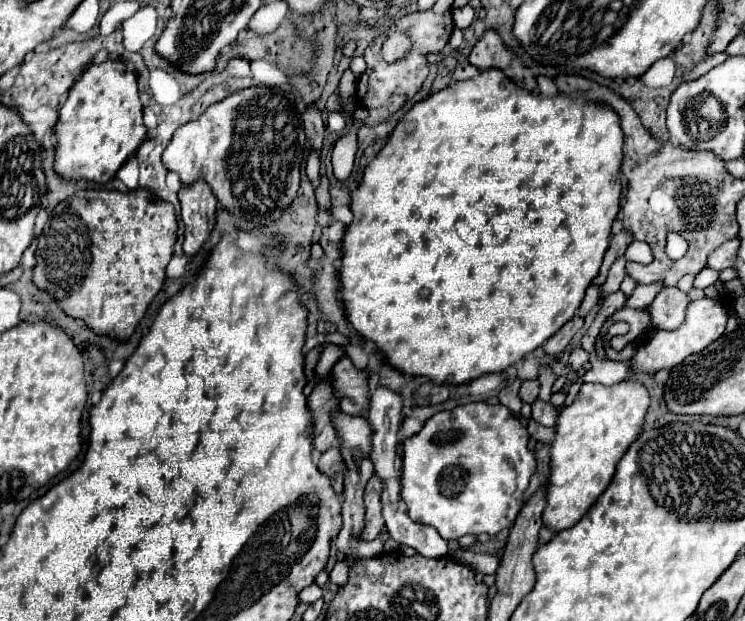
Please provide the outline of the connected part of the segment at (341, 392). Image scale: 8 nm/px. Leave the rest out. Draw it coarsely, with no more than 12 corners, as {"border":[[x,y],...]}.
{"border":[[341,358],[331,378],[341,410],[361,416],[369,404],[369,374]]}

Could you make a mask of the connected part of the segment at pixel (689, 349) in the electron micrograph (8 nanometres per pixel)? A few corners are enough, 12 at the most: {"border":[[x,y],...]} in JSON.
{"border":[[693,300],[673,332],[649,330],[629,360],[637,372],[673,368],[725,332],[729,304]]}

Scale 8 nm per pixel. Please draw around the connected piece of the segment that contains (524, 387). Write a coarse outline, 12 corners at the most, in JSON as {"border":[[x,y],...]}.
{"border":[[527,380],[521,384],[519,396],[523,402],[535,402],[539,382]]}

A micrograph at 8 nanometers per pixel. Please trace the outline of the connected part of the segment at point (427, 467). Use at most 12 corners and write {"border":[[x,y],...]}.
{"border":[[501,404],[403,442],[401,498],[445,540],[511,528],[537,468]]}

